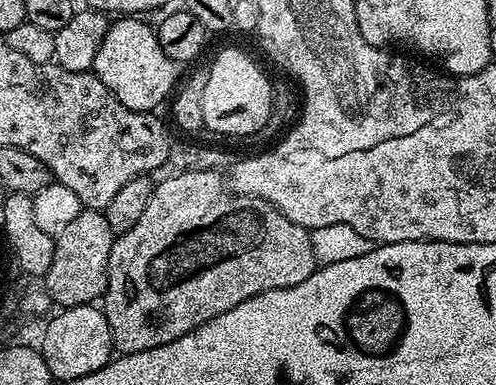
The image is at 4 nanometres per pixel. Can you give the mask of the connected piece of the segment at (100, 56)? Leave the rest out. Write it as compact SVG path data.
M122 16L110 22L108 32L104 36L104 44L100 44L100 52L96 52L93 73L129 110L154 112L162 101L175 93L174 70L176 63L160 48L160 40L153 25L142 22L138 16Z

